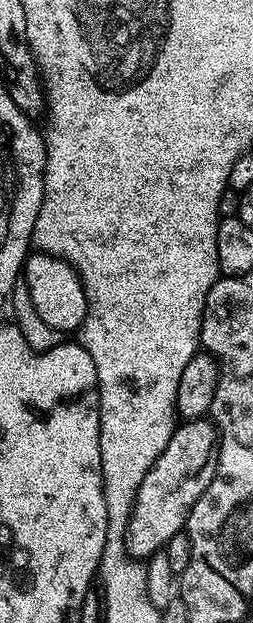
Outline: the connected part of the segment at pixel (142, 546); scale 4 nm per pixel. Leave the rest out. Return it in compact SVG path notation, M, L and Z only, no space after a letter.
M212 419L186 420L178 423L171 434L171 442L159 454L155 466L147 470L147 478L137 491L133 514L127 529L127 550L130 555L148 558L164 549L175 534L179 534L189 523L189 511L201 497L203 490L211 486L211 478L217 473L217 450L219 433Z

